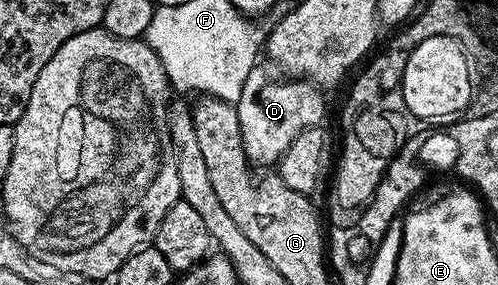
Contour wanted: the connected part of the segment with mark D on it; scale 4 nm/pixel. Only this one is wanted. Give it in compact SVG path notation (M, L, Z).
M256 65L249 77L245 77L245 89L241 89L241 97L234 104L241 125L241 141L245 145L248 160L255 165L278 164L295 138L308 128L318 128L327 115L327 107L323 104L324 92L314 83L278 78L270 79L262 71L262 66Z

